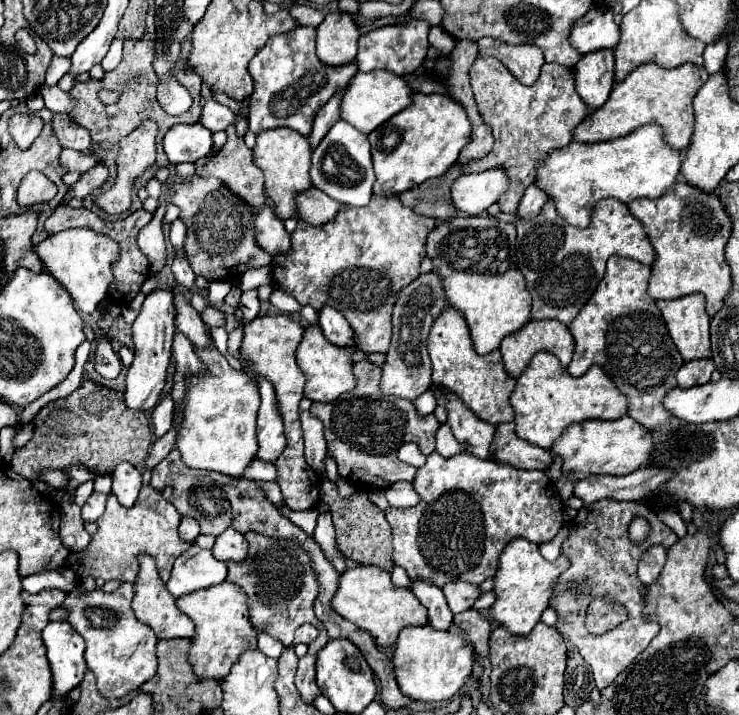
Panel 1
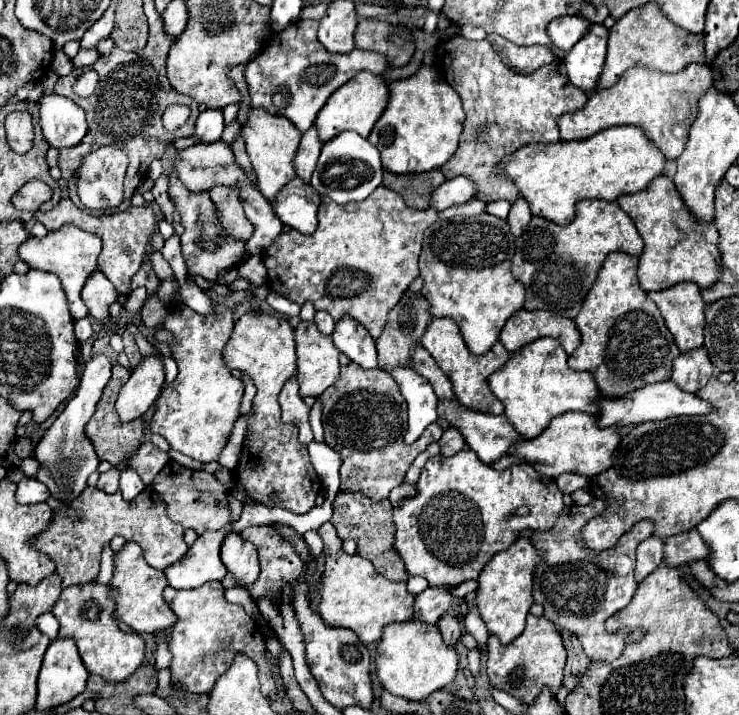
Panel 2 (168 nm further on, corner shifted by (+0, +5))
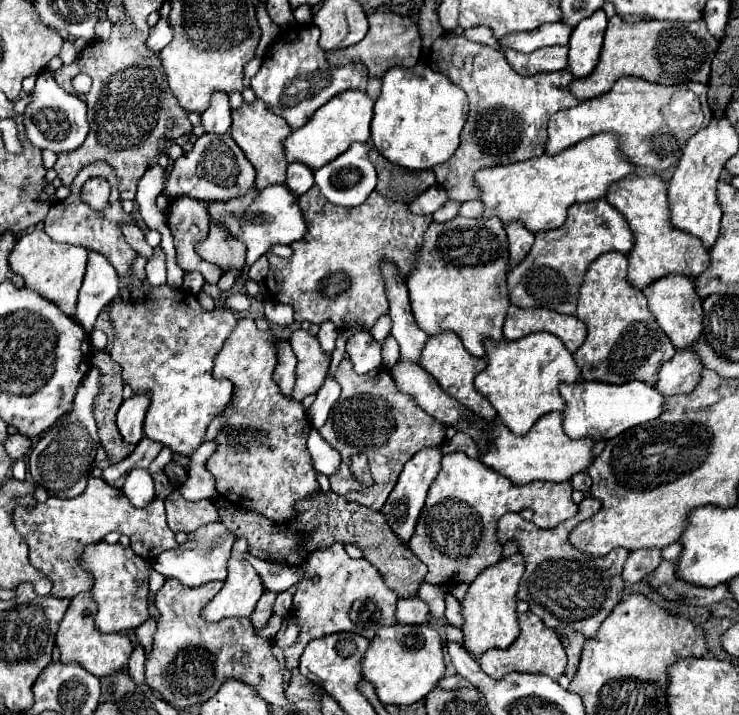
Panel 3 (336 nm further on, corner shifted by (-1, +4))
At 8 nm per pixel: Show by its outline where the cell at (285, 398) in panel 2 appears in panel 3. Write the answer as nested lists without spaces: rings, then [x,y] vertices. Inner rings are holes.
[[[288,342],[278,344],[278,366],[276,366],[274,378],[280,386],[280,392],[286,398],[292,398],[292,390],[296,386],[296,356]]]

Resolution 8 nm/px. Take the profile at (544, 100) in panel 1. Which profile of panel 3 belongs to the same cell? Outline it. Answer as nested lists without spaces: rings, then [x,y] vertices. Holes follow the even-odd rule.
[[[440,36],[432,44],[428,64],[434,70],[446,74],[456,86],[460,86],[470,102],[470,116],[462,128],[458,150],[450,160],[432,168],[438,186],[448,190],[448,196],[458,202],[480,200],[482,190],[474,182],[474,174],[480,168],[492,166],[498,160],[528,160],[532,156],[544,154],[548,140],[548,118],[578,104],[576,96],[570,92],[574,76],[568,70],[520,76],[510,68],[498,50],[472,42],[466,36]],[[454,54],[464,56],[462,68],[454,66]]]

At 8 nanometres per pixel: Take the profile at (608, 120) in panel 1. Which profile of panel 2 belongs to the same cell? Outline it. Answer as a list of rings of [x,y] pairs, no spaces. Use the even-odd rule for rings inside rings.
[[[689,65],[673,75],[651,71],[645,67],[627,69],[627,73],[623,73],[623,77],[613,87],[591,93],[583,109],[559,117],[557,127],[561,133],[561,141],[587,139],[605,127],[635,125],[643,129],[643,133],[665,155],[665,159],[677,159],[683,153],[689,127],[697,117],[699,97],[703,97],[703,93],[707,93],[711,85],[713,85],[713,77],[707,65]],[[683,105],[689,105],[687,117],[679,113]]]

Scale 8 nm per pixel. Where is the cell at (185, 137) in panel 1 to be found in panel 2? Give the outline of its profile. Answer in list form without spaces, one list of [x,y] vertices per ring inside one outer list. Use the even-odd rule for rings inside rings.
[[[207,109],[207,111],[201,111],[197,117],[195,135],[199,137],[201,143],[213,143],[213,141],[221,139],[223,127],[225,127],[223,111],[221,109]]]

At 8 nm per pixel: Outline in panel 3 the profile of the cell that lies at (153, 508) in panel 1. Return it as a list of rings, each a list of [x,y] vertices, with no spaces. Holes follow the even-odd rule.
[[[90,478],[86,490],[76,498],[48,498],[44,504],[36,504],[32,508],[18,506],[14,512],[14,524],[30,548],[32,566],[52,580],[52,596],[56,598],[74,598],[76,594],[92,588],[94,576],[82,566],[80,560],[84,548],[100,542],[108,532],[126,534],[132,550],[146,560],[178,546],[174,532],[166,524],[162,498],[154,498],[148,506],[136,508],[128,502],[122,490],[108,486],[102,478]]]

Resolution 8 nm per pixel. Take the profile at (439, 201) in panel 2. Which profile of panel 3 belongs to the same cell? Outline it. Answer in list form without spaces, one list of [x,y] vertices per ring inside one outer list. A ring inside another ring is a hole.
[[[432,186],[428,188],[424,194],[420,194],[420,198],[416,202],[410,204],[410,210],[414,214],[434,214],[436,210],[440,210],[448,200],[446,190],[442,190],[440,186]]]

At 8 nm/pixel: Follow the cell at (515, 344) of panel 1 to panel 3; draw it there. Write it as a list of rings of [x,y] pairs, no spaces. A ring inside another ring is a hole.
[[[510,306],[504,322],[504,338],[512,342],[534,332],[550,332],[558,336],[572,354],[582,346],[586,338],[586,326],[576,316],[558,314],[548,308],[524,310],[518,306]]]

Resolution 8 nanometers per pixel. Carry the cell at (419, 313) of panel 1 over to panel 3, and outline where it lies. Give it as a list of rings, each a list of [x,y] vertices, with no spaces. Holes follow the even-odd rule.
[[[390,334],[390,336],[386,336],[386,340],[382,342],[382,362],[384,362],[386,368],[392,368],[392,366],[398,362],[398,358],[400,358],[400,354],[398,354],[398,350],[396,350],[396,340],[394,340],[394,336]]]

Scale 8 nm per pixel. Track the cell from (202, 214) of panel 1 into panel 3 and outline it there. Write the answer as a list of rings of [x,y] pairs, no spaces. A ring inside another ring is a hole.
[[[180,196],[170,202],[168,226],[174,236],[176,262],[180,262],[180,268],[184,268],[186,272],[190,270],[202,272],[206,284],[216,284],[218,278],[222,276],[222,268],[204,262],[194,250],[194,244],[208,236],[208,224],[210,224],[208,204],[196,202],[188,196]]]

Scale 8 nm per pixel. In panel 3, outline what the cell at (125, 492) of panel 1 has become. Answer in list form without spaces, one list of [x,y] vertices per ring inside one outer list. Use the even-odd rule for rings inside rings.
[[[132,470],[124,484],[124,494],[132,502],[132,506],[146,506],[154,498],[154,482],[148,470]]]

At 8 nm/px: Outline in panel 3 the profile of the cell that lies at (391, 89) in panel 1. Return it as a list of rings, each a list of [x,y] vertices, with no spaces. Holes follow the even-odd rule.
[[[348,90],[326,102],[318,108],[314,118],[310,118],[302,128],[294,130],[290,138],[286,138],[286,160],[288,162],[304,162],[308,168],[316,170],[330,162],[340,152],[344,152],[352,142],[368,142],[370,140],[370,122],[374,116],[374,100],[362,90]]]

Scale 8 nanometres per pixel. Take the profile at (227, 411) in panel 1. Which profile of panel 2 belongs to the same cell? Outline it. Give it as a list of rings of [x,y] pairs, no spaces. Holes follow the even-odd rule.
[[[171,303],[167,311],[169,313],[159,327],[175,337],[169,349],[179,373],[173,383],[163,385],[161,395],[155,401],[155,413],[149,429],[151,433],[165,437],[175,451],[199,463],[217,461],[219,453],[229,441],[233,421],[239,417],[239,405],[243,397],[243,381],[231,375],[221,357],[221,351],[235,325],[233,311],[223,303],[213,303],[213,313],[209,315],[195,313],[189,307],[171,309]]]

